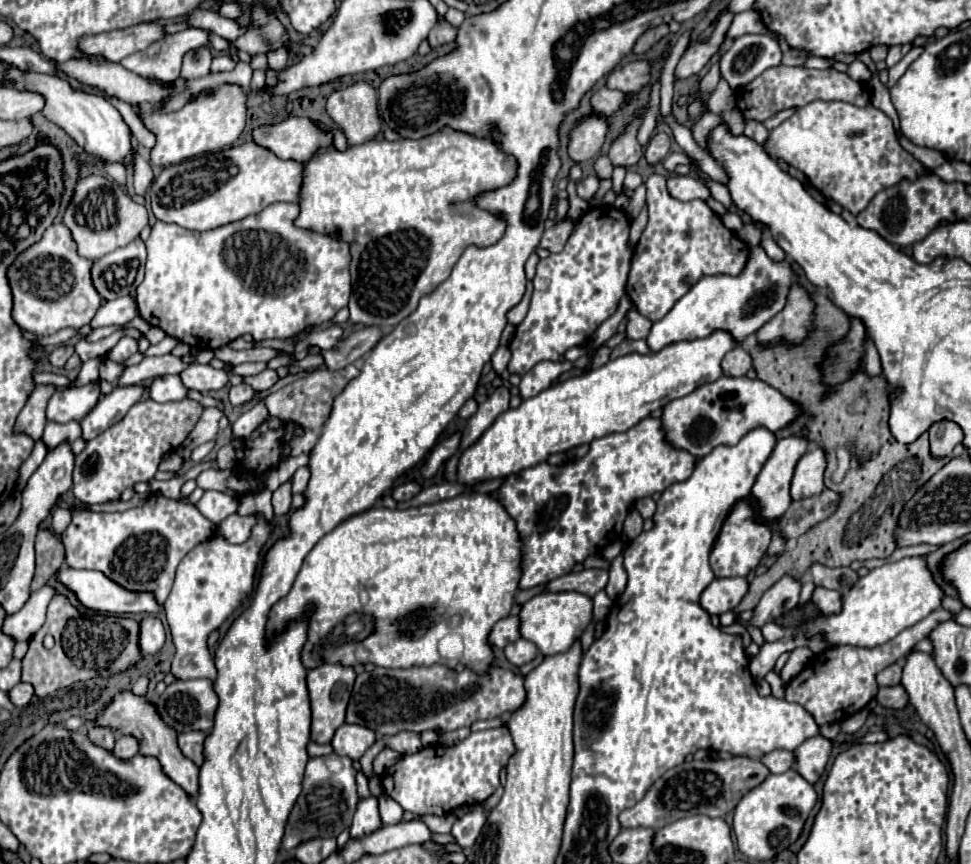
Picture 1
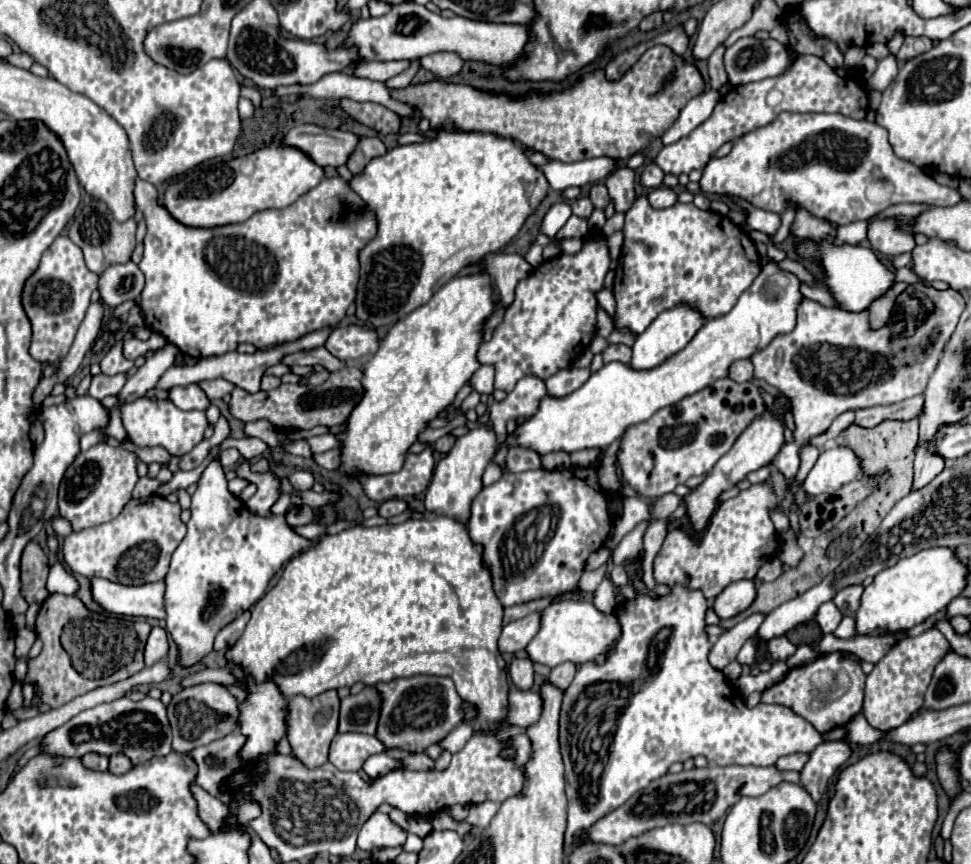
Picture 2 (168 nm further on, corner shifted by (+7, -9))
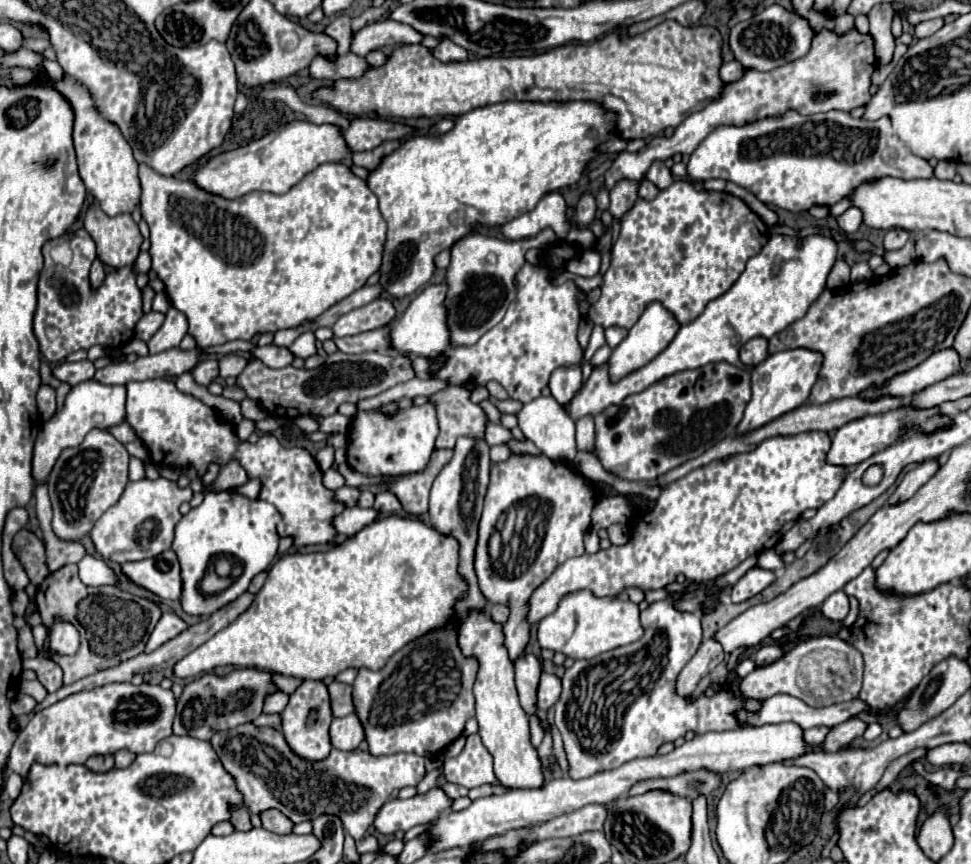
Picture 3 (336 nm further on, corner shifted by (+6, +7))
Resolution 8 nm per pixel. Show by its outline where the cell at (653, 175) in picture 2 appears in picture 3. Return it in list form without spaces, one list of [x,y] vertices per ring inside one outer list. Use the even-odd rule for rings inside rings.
[[[655,160],[647,172],[647,180],[651,180],[659,190],[665,190],[667,186],[671,186],[673,176],[671,170],[663,164],[663,160]]]

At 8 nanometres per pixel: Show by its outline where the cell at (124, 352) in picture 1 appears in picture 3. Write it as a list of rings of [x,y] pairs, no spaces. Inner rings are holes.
[[[149,312],[149,314],[145,314],[145,316],[137,322],[137,326],[135,326],[135,338],[147,342],[147,340],[161,328],[163,320],[165,320],[165,316],[159,314],[159,312]]]

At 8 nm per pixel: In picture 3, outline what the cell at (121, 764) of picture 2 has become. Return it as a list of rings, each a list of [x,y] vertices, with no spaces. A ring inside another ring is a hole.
[[[131,750],[115,752],[115,768],[127,768],[133,760],[135,760],[135,754]]]

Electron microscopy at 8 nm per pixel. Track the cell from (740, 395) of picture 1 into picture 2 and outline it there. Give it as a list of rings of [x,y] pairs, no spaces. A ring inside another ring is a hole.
[[[730,378],[716,380],[712,386],[682,398],[678,404],[658,410],[650,420],[626,428],[618,446],[622,480],[630,484],[640,498],[648,500],[672,492],[690,476],[710,472],[764,408],[766,404],[752,382],[738,384]]]

